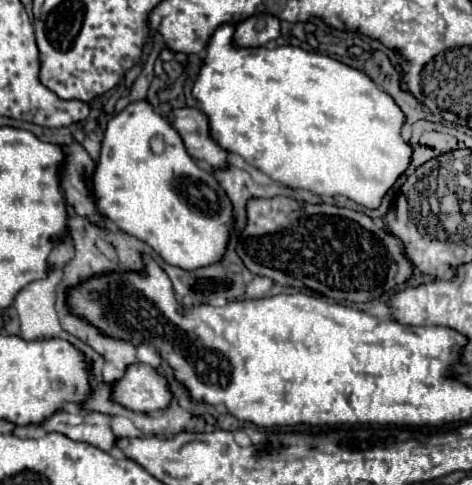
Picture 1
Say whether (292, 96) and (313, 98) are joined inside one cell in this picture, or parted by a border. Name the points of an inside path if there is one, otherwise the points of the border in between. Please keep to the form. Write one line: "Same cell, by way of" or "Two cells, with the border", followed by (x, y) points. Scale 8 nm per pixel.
Same cell, by way of (301, 87)

